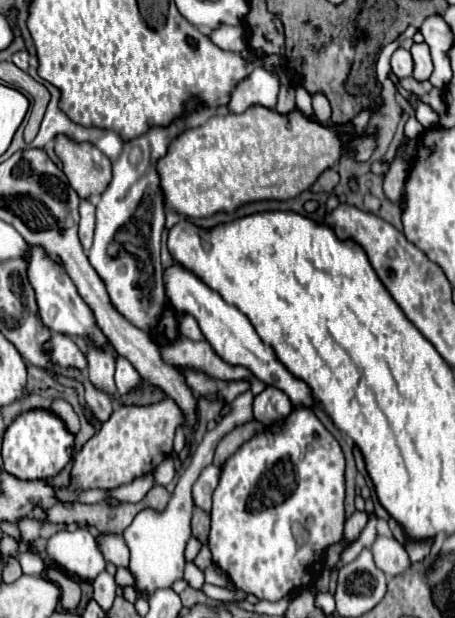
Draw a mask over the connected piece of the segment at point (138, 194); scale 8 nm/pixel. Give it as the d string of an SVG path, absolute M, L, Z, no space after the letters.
M178 123L154 127L146 135L124 143L120 157L112 163L112 185L102 193L96 205L94 243L88 261L104 281L112 307L138 329L152 333L164 305L168 305L164 289L164 271L160 265L160 237L164 229L164 199L156 161L166 155Z

